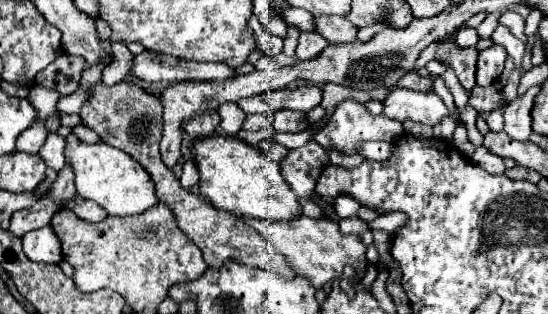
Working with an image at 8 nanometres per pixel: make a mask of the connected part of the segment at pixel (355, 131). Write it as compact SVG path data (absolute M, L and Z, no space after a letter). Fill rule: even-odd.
M341 101L337 105L335 113L327 119L327 123L323 127L319 127L319 129L307 127L305 131L299 131L299 133L275 133L271 137L271 141L277 141L277 143L285 145L287 149L297 149L301 145L307 145L309 141L317 141L325 149L333 149L333 151L339 151L343 155L355 155L357 147L367 143L367 141L391 141L391 143L395 143L403 137L403 133L405 133L405 129L403 129L401 121L393 121L393 119L387 119L383 115L375 117L361 103Z

